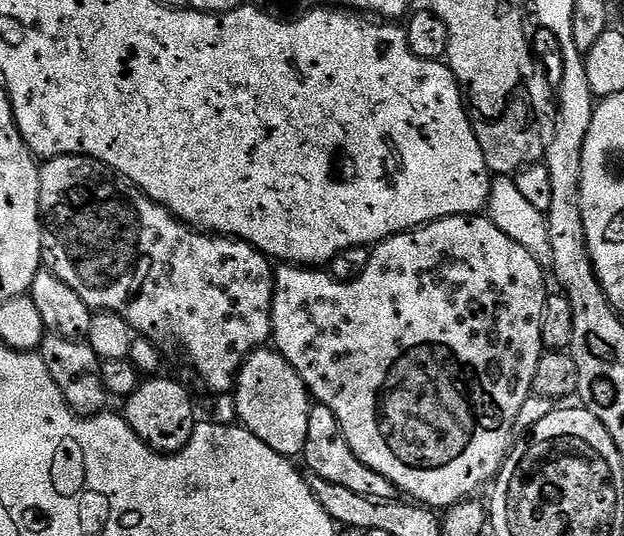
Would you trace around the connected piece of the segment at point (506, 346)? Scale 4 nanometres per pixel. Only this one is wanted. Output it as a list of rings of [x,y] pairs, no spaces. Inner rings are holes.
[[[487,215],[447,216],[432,224],[421,224],[411,232],[400,232],[389,240],[382,240],[371,249],[364,273],[348,283],[338,281],[324,270],[313,270],[308,266],[280,266],[275,269],[276,289],[272,299],[272,340],[275,351],[283,354],[286,362],[298,370],[311,399],[325,404],[340,424],[342,434],[354,450],[356,457],[370,470],[382,474],[405,497],[433,510],[446,510],[462,499],[475,495],[483,484],[491,485],[500,473],[500,467],[508,458],[516,432],[515,419],[518,410],[532,395],[534,370],[538,358],[544,353],[542,342],[542,310],[550,288],[544,285],[546,270],[534,262],[534,254],[526,246],[518,246]]]

